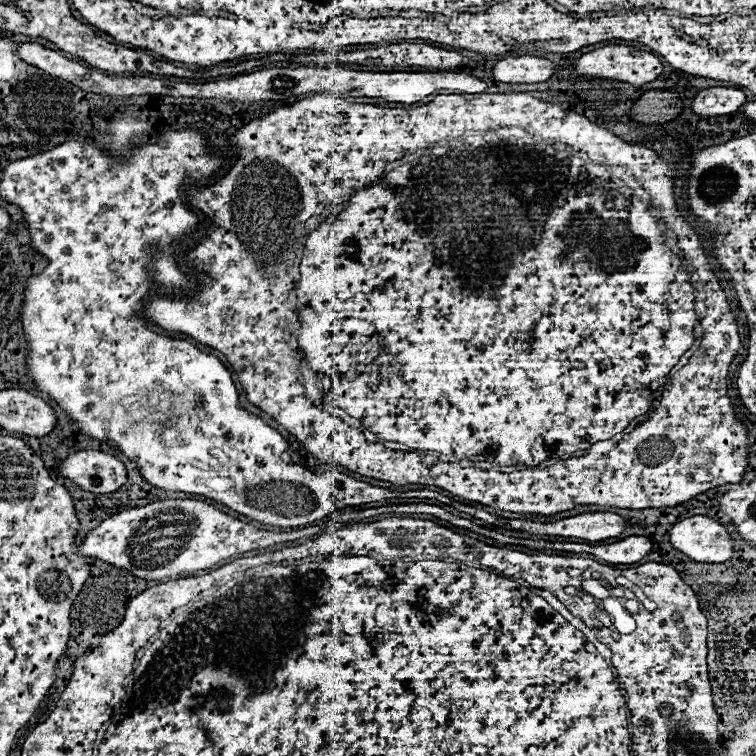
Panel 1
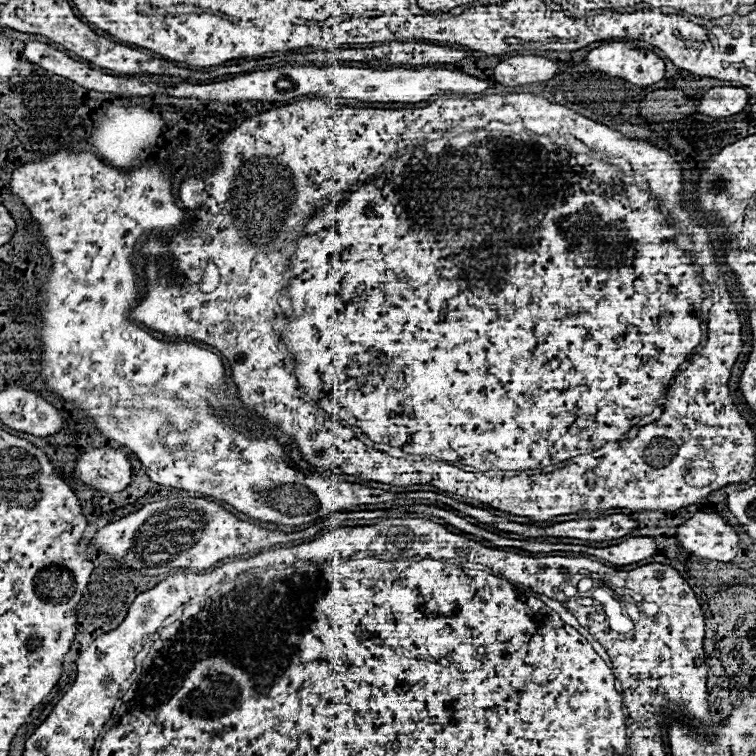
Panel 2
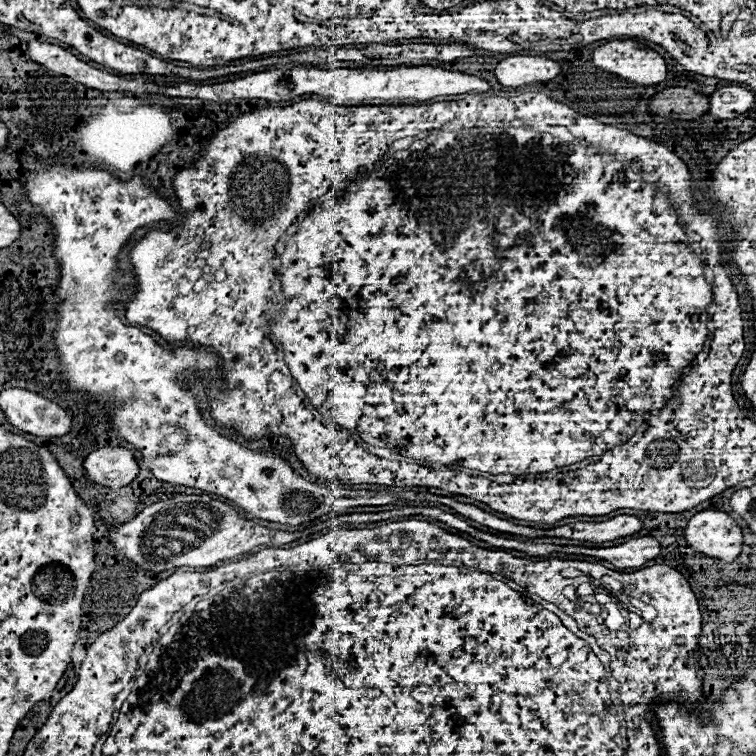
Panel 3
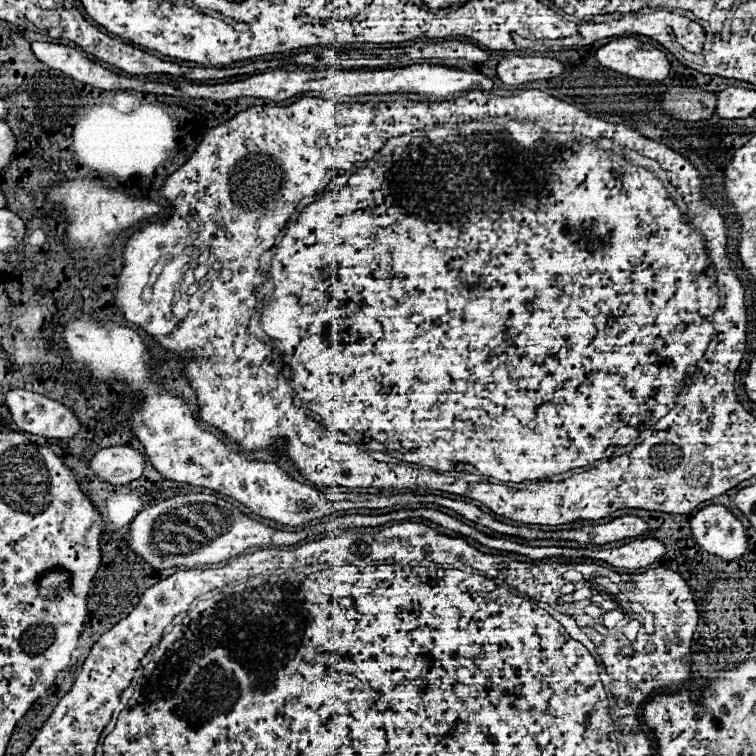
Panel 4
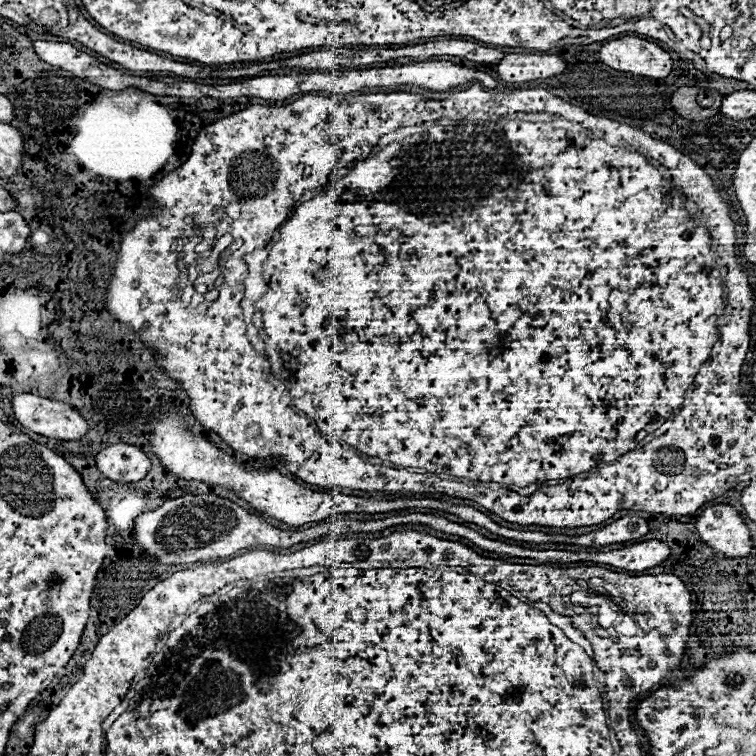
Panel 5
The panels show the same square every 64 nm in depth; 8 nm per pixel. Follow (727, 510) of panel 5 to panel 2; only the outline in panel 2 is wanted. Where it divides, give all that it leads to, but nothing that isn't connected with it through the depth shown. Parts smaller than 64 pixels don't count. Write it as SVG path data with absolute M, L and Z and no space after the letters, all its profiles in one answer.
M696 512L678 528L676 538L688 552L718 562L732 562L740 542L734 526L716 512Z

